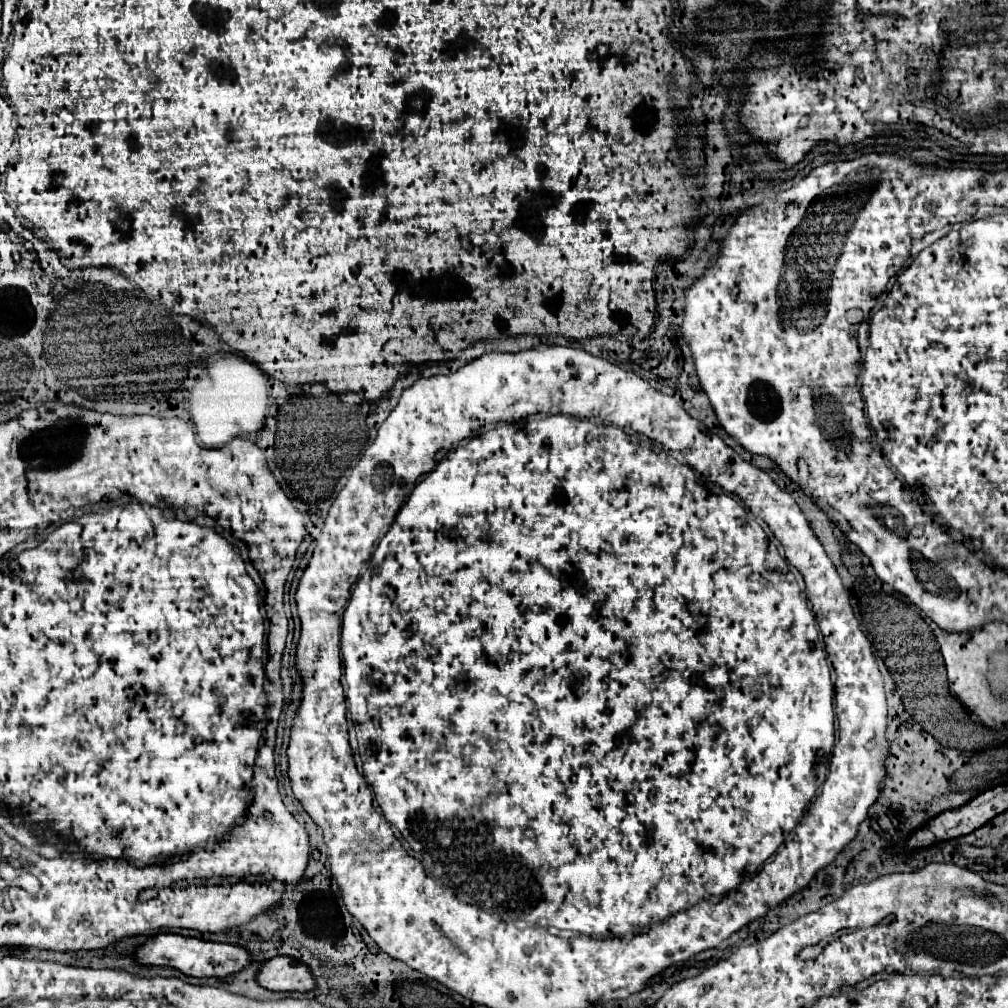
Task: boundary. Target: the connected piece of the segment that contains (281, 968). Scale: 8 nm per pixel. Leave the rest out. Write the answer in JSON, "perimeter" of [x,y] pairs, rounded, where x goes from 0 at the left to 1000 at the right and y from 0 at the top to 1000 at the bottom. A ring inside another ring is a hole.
{"perimeter":[[[272,949],[258,959],[256,975],[268,983],[312,983],[313,971],[306,957],[290,949]]]}

